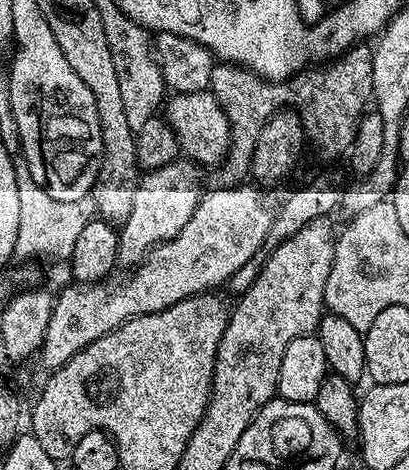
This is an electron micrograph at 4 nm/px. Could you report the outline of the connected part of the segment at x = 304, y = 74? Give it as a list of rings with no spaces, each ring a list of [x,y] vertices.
[[[369,43],[355,44],[341,56],[321,66],[307,67],[287,80],[265,80],[238,64],[215,63],[208,90],[216,102],[220,102],[230,127],[230,149],[217,169],[217,183],[237,186],[247,179],[256,137],[260,135],[264,122],[268,122],[268,118],[272,118],[272,114],[280,108],[293,108],[298,113],[309,147],[311,144],[318,148],[324,159],[334,160],[341,152],[343,155],[354,140],[358,122],[367,111],[374,94],[373,57]]]

